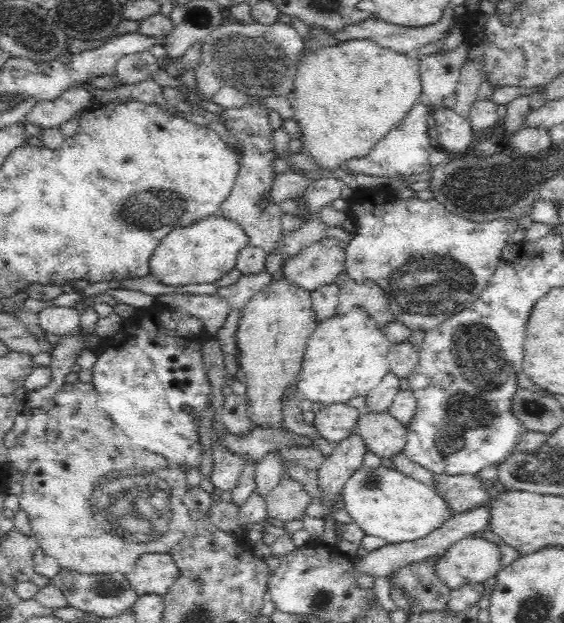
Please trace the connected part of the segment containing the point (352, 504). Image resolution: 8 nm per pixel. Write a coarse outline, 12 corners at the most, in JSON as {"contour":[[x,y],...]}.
{"contour":[[360,466],[344,508],[390,544],[453,517],[436,487],[396,468]]}

